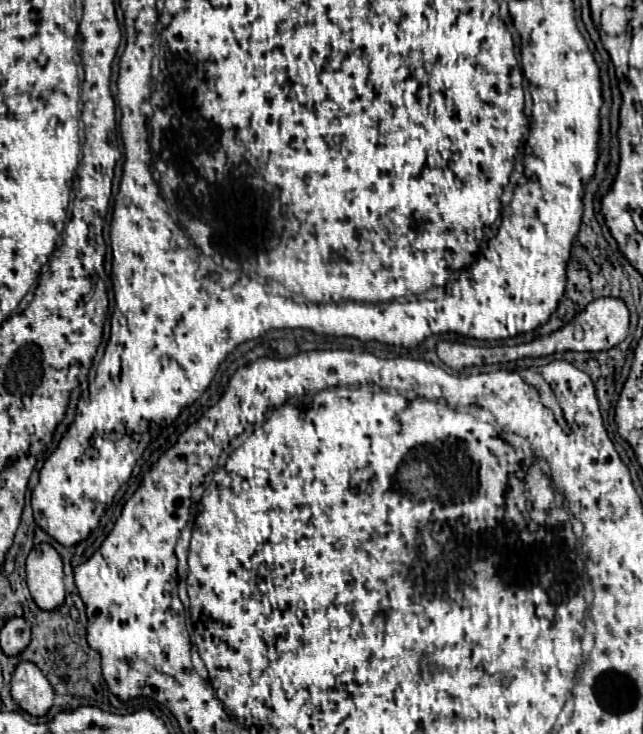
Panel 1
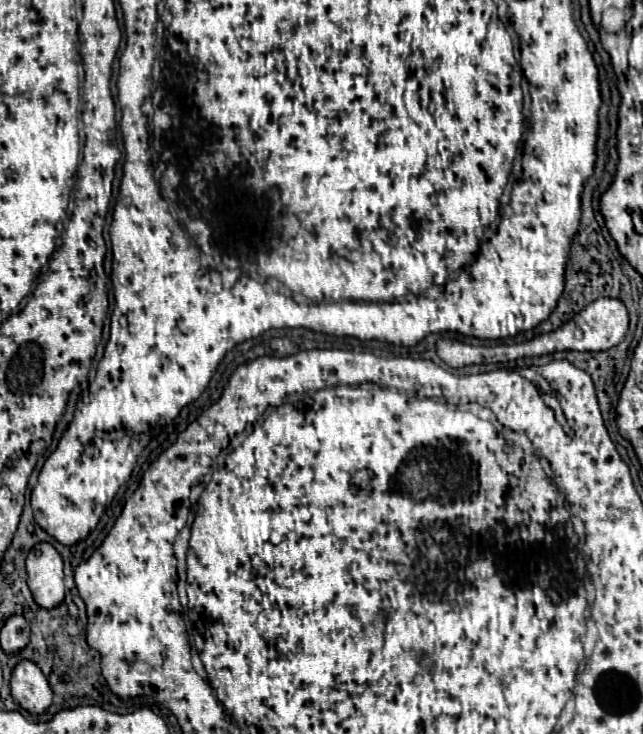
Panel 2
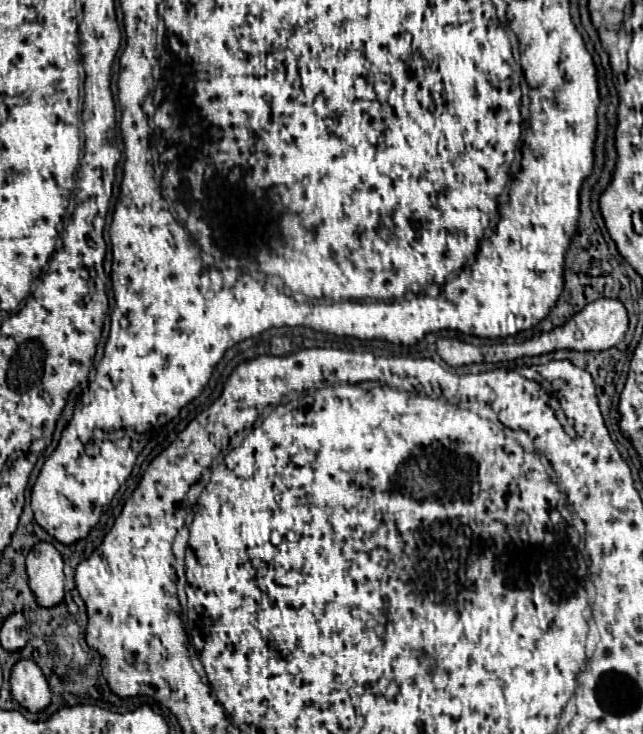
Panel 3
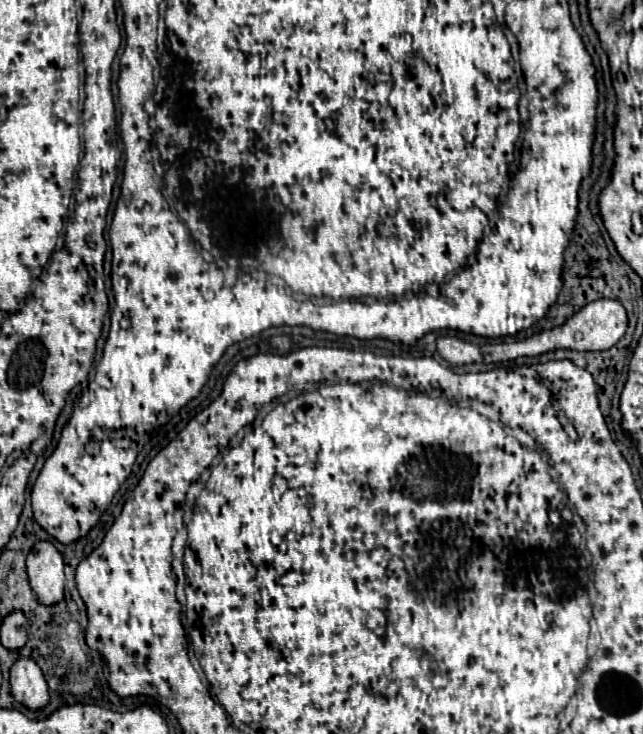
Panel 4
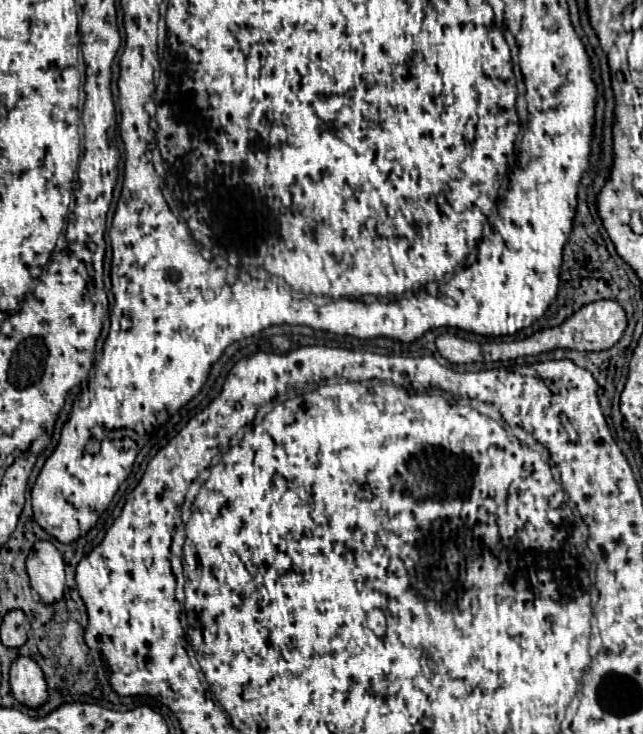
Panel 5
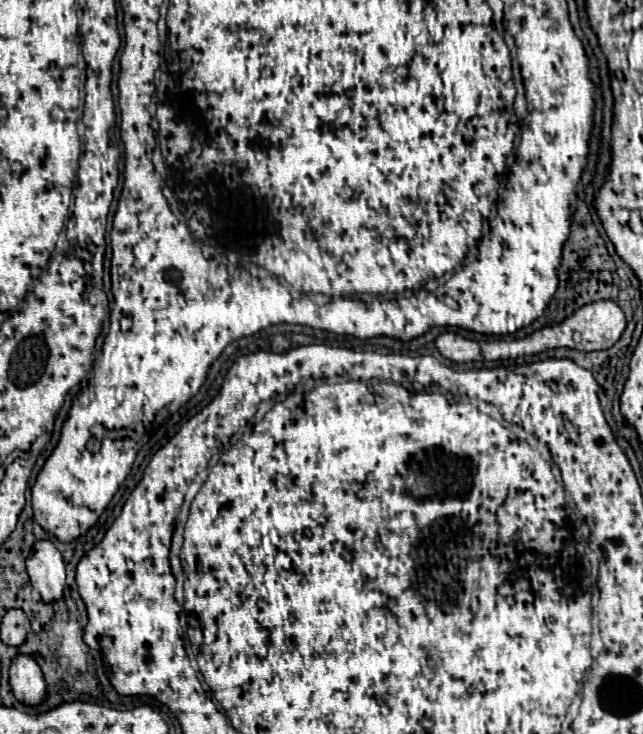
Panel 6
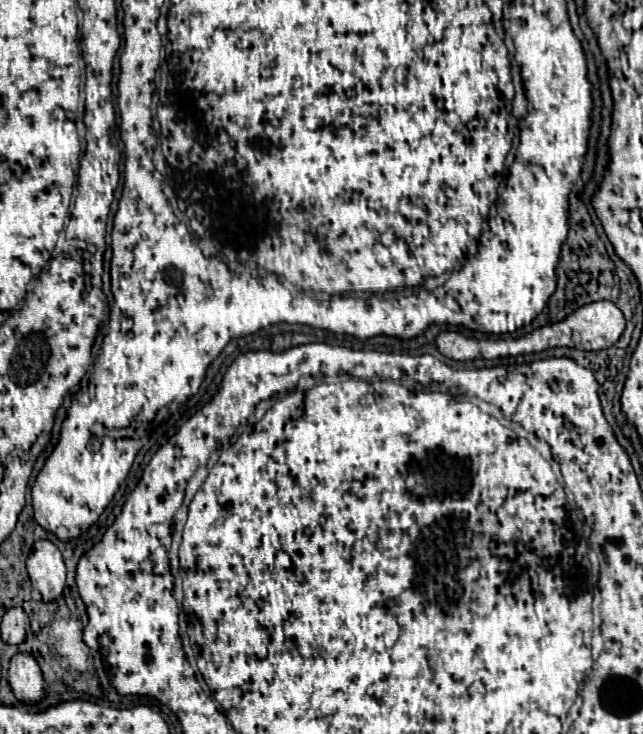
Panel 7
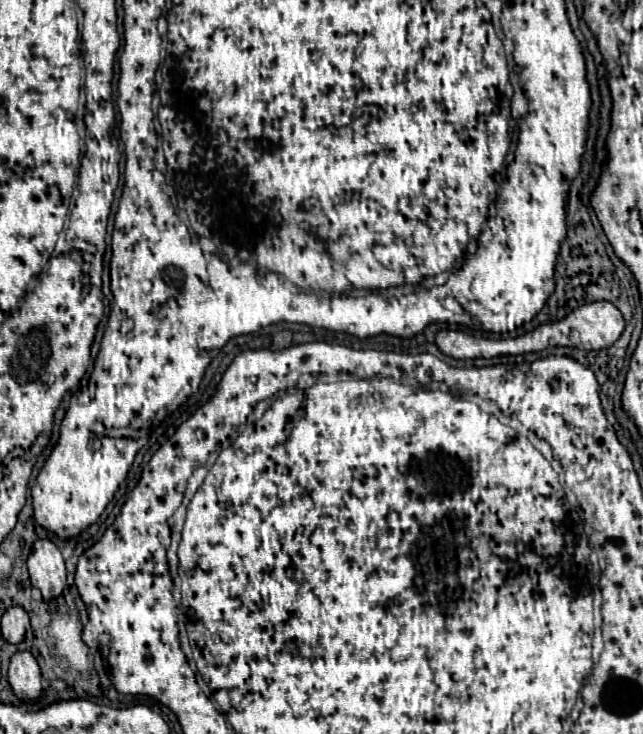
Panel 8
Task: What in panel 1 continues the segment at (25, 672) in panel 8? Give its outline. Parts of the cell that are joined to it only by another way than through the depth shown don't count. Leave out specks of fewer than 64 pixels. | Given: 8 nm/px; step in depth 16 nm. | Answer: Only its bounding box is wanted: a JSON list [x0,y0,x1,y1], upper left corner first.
[12,662,54,716]

